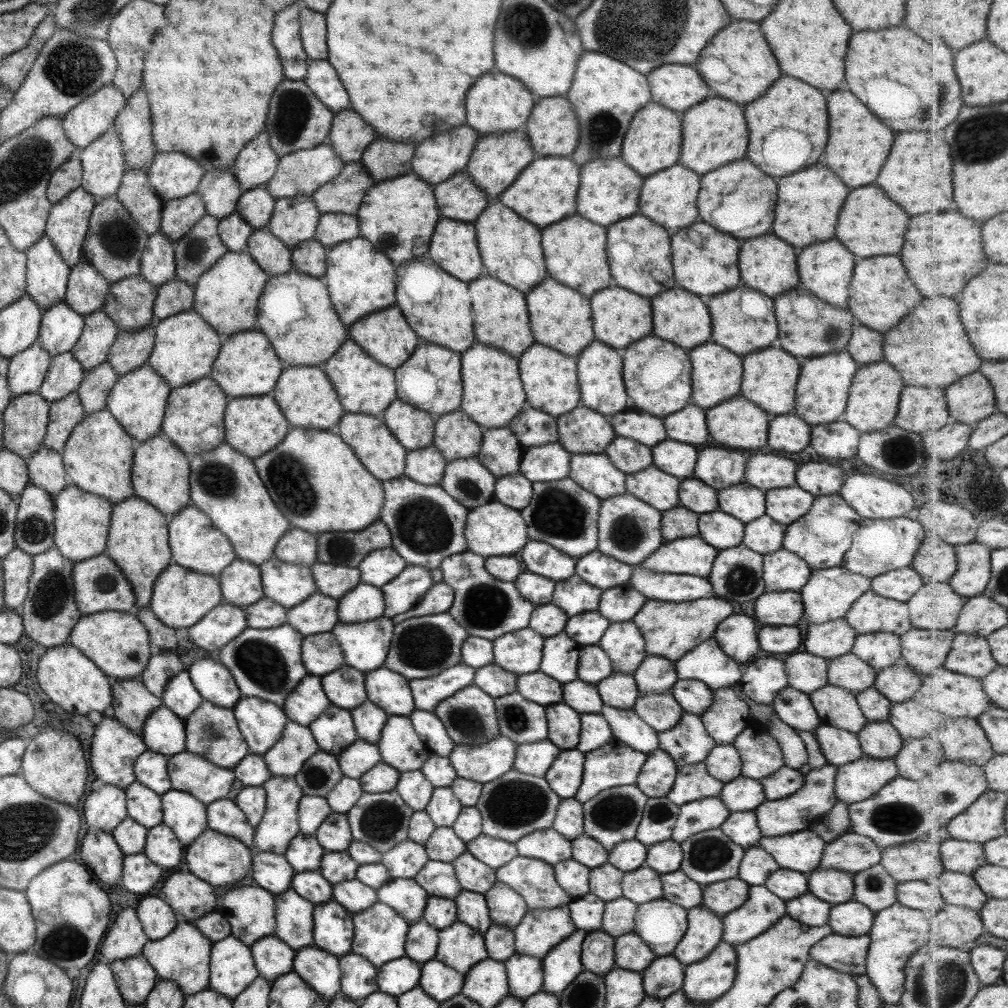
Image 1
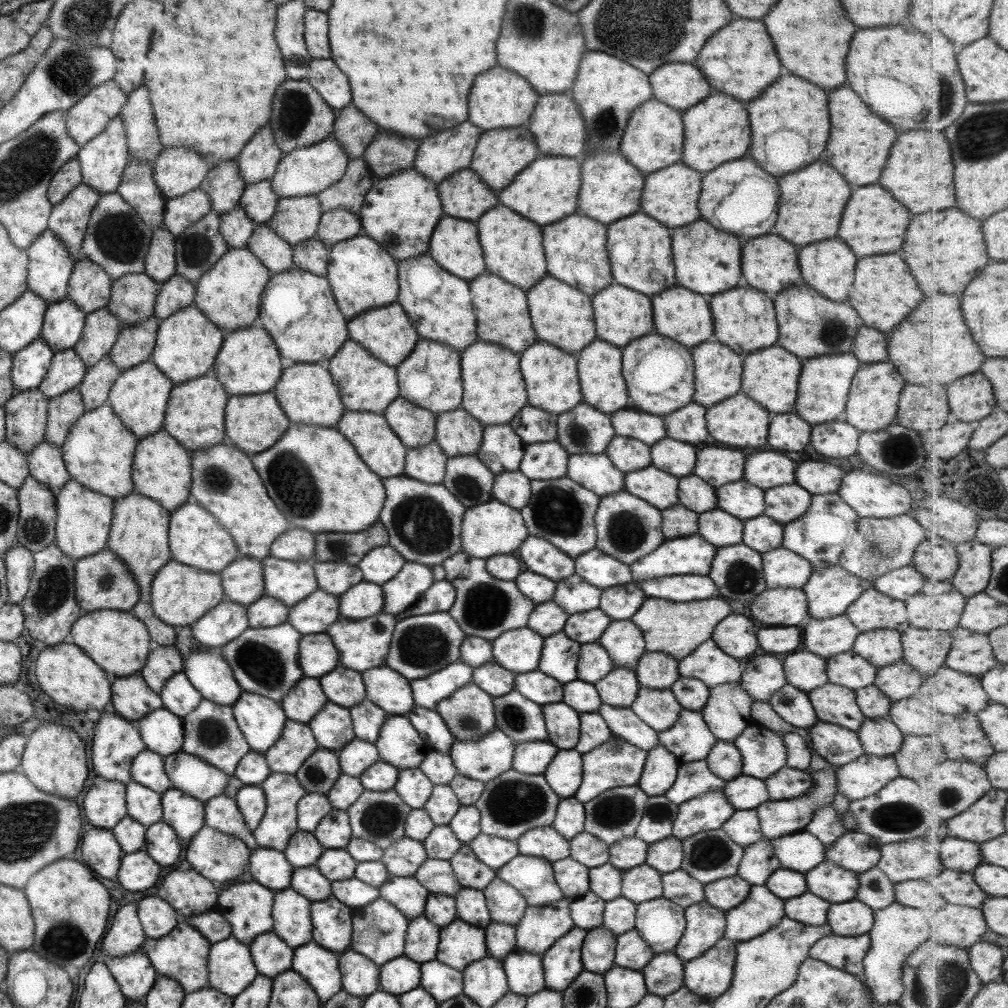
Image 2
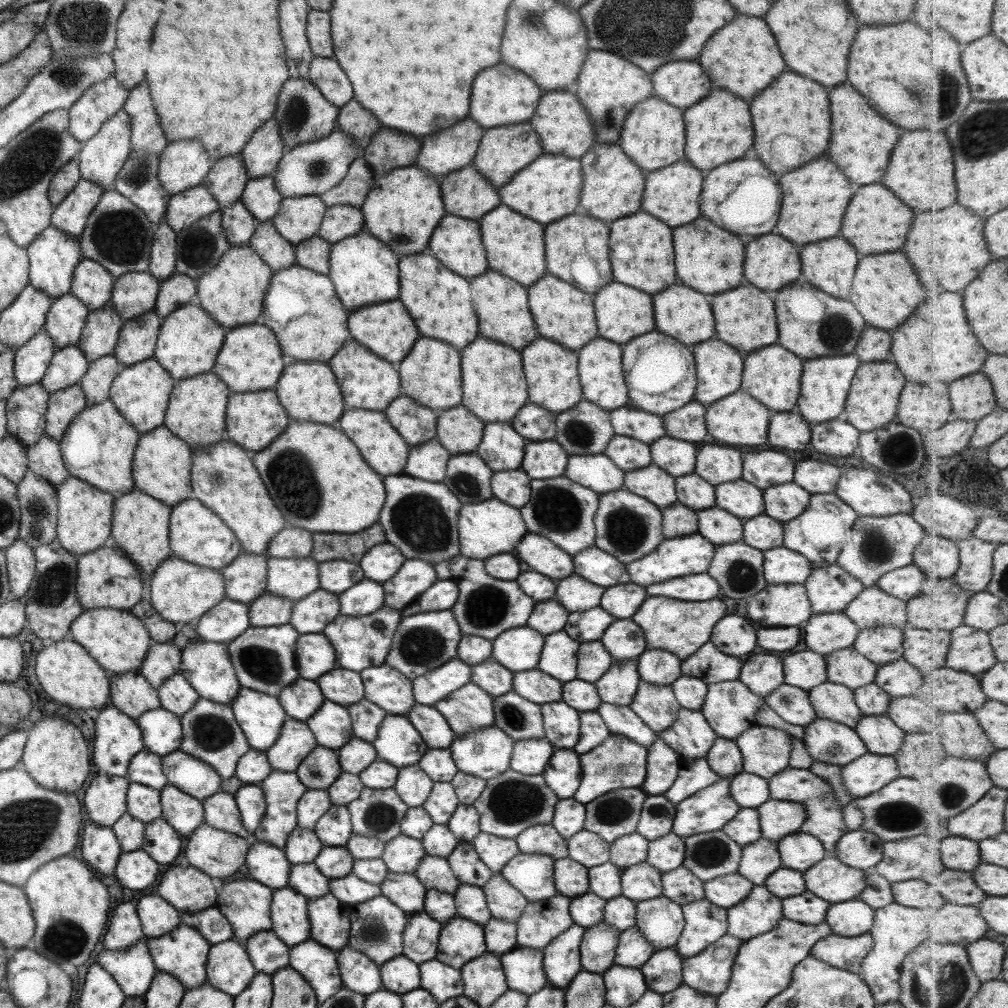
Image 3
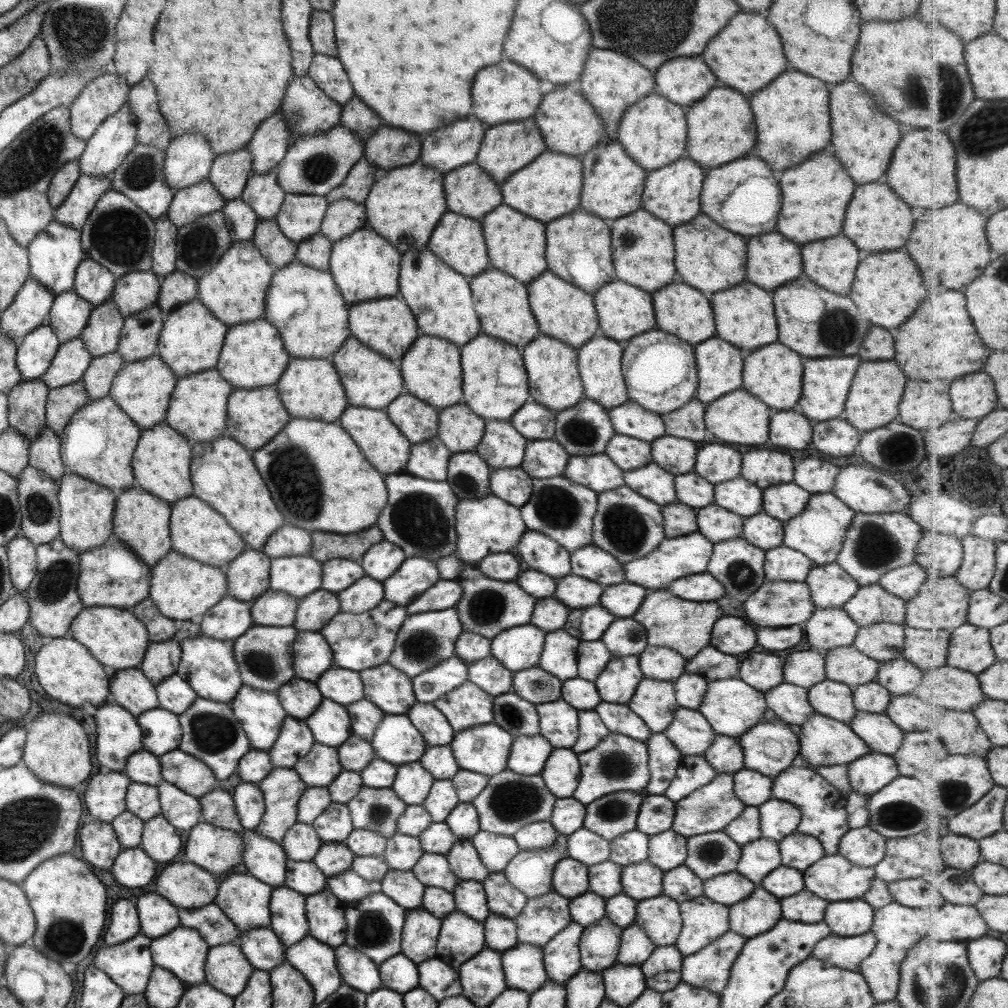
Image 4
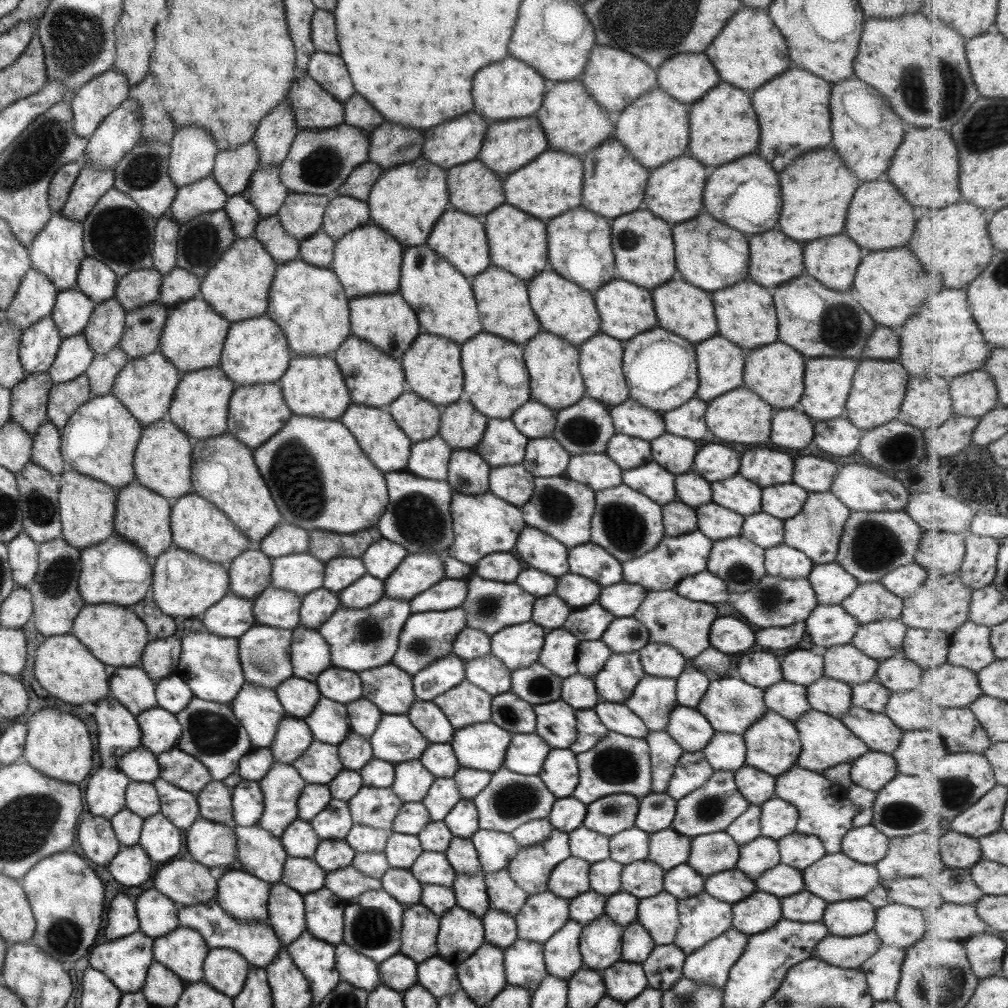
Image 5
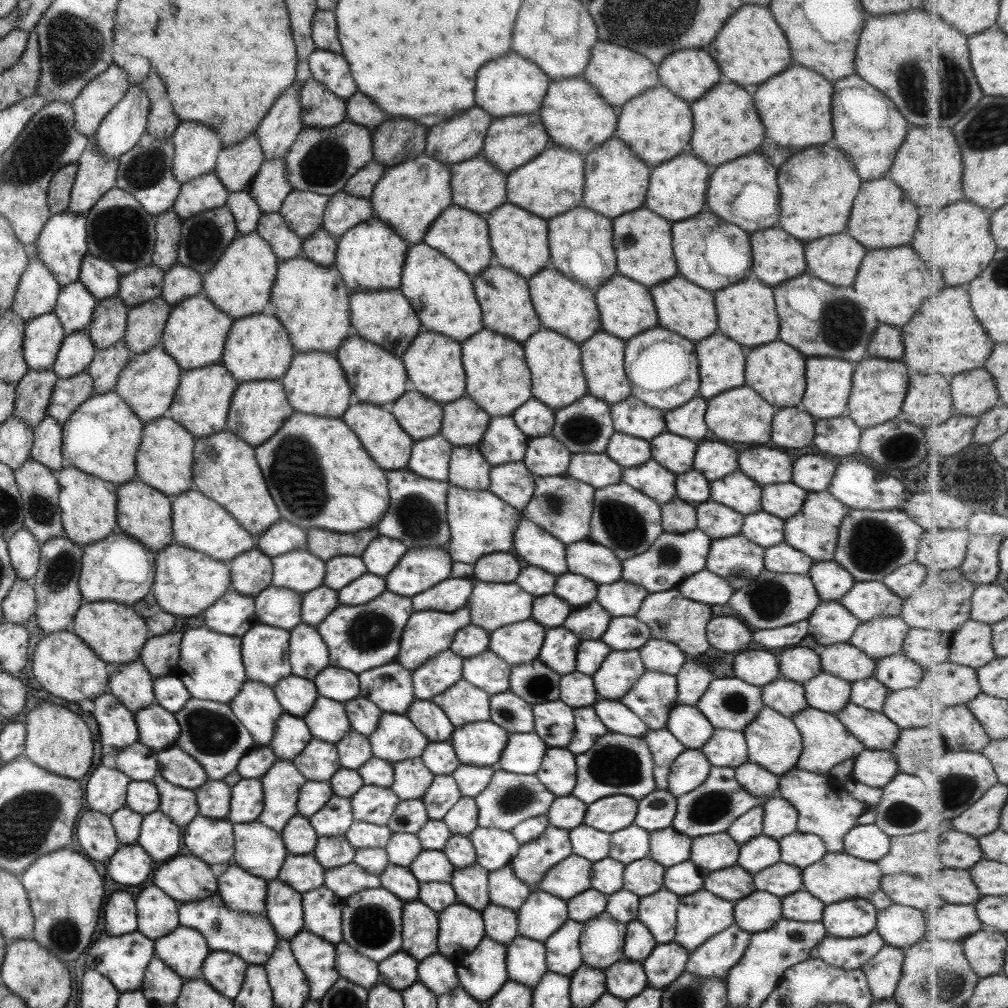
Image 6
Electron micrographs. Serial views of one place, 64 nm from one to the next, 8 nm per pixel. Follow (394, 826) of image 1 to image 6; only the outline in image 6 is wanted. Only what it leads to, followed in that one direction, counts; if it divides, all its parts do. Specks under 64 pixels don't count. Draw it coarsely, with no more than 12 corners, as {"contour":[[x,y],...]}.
{"contour":[[361,785],[352,819],[386,826],[400,801],[390,787]]}

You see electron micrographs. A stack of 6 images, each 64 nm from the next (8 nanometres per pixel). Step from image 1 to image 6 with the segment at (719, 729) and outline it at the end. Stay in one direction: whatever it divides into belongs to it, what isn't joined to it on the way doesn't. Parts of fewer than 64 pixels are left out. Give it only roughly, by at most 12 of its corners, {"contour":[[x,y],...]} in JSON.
{"contour":[[714,677],[695,708],[717,730],[743,732],[762,687]]}

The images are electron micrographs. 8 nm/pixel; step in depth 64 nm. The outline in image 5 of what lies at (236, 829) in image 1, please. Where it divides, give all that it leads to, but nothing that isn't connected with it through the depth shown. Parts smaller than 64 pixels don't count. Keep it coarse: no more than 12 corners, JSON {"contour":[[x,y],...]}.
{"contour":[[211,779],[195,795],[201,817],[235,827],[231,793]]}

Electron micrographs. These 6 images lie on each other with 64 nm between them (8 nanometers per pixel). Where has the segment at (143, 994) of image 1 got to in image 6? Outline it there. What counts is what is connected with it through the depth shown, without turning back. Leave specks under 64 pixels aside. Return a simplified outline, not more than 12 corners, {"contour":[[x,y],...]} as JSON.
{"contour":[[101,935],[85,966],[119,994],[139,990],[154,941]]}

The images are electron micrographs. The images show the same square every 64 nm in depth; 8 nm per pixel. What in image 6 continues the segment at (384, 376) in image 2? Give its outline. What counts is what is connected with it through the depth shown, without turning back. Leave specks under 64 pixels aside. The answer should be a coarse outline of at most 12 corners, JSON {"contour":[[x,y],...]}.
{"contour":[[350,333],[333,355],[354,401],[388,407],[406,372]]}

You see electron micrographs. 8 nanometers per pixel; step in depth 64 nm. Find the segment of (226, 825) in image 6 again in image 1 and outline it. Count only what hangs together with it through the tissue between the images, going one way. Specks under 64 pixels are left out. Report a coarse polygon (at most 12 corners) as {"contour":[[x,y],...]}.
{"contour":[[206,828],[186,847],[188,872],[231,886],[251,868],[253,852]]}

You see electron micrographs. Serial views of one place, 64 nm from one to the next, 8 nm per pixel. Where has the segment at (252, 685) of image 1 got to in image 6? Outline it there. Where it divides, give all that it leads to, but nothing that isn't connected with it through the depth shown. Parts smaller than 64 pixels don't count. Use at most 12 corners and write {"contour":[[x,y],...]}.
{"contour":[[260,624],[240,636],[247,681],[291,675],[289,631]]}

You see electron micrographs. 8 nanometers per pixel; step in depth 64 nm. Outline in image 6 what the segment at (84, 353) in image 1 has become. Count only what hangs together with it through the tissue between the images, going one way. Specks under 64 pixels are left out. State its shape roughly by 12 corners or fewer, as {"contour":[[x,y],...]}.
{"contour":[[116,294],[96,301],[85,328],[96,350],[119,342],[128,309]]}

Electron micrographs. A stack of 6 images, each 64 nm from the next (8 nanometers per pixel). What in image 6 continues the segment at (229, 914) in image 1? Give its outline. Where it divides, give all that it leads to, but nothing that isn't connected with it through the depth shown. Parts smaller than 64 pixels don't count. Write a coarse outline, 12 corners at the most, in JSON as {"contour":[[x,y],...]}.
{"contour":[[234,863],[216,878],[221,902],[264,914],[266,881]]}

